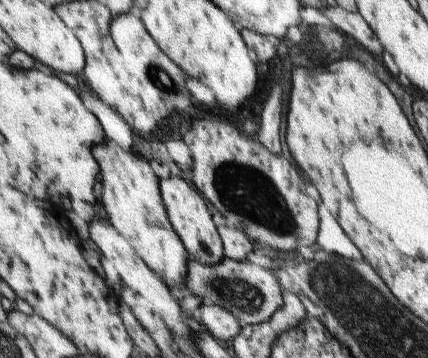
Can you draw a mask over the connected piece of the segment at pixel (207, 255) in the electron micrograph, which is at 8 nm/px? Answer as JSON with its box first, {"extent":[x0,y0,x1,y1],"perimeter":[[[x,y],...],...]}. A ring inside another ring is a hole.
{"extent":[161,171,223,263],"perimeter":[[[175,171],[168,179],[161,180],[161,197],[171,225],[191,259],[201,261],[201,263],[204,261],[219,263],[223,259],[223,243],[221,243],[221,237],[219,237],[217,227],[213,223],[213,217],[211,217],[203,197],[199,195],[199,191],[191,183],[187,183],[185,179],[181,179],[180,174]]]}

